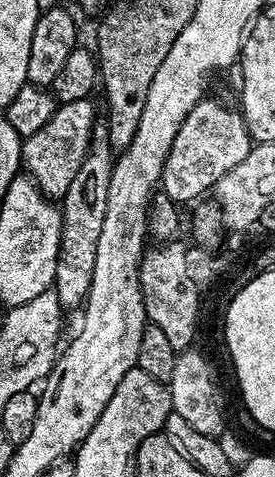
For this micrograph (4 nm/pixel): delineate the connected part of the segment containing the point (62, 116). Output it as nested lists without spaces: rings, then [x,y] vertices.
[[[91,99],[59,103],[53,117],[37,133],[26,136],[21,143],[21,167],[34,181],[41,194],[52,201],[61,201],[91,150],[91,134],[97,122]]]

